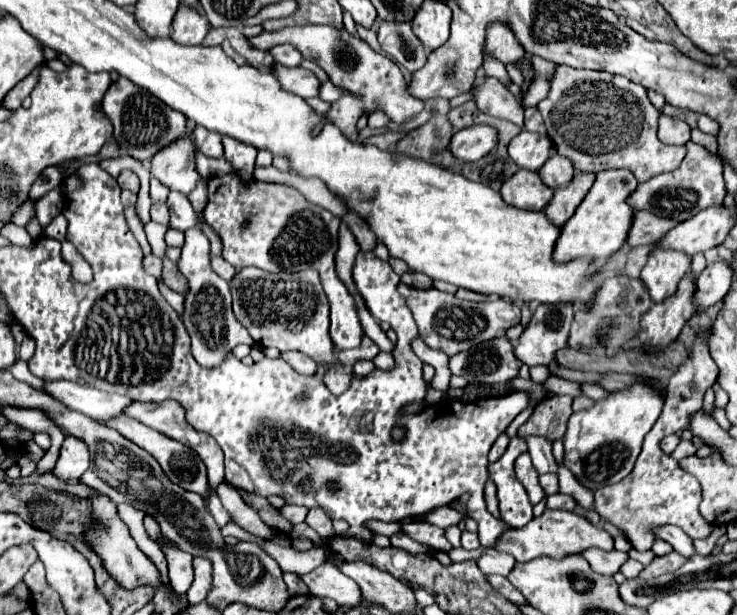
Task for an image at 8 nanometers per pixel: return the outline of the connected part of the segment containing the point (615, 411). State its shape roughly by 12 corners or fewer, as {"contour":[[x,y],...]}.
{"contour":[[648,383],[572,413],[564,465],[592,491],[632,471],[664,401]]}

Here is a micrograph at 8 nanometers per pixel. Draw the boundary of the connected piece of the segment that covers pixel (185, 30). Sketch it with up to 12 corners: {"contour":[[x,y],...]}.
{"contour":[[180,5],[170,37],[180,45],[202,45],[208,19]]}

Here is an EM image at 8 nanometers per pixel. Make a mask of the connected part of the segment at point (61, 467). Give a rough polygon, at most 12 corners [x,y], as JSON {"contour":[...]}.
{"contour":[[66,437],[52,475],[60,481],[80,479],[90,455],[76,437]]}

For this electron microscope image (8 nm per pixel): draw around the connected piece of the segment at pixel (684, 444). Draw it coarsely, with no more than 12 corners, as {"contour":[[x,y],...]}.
{"contour":[[680,441],[672,457],[680,461],[696,455],[698,447],[692,441]]}

